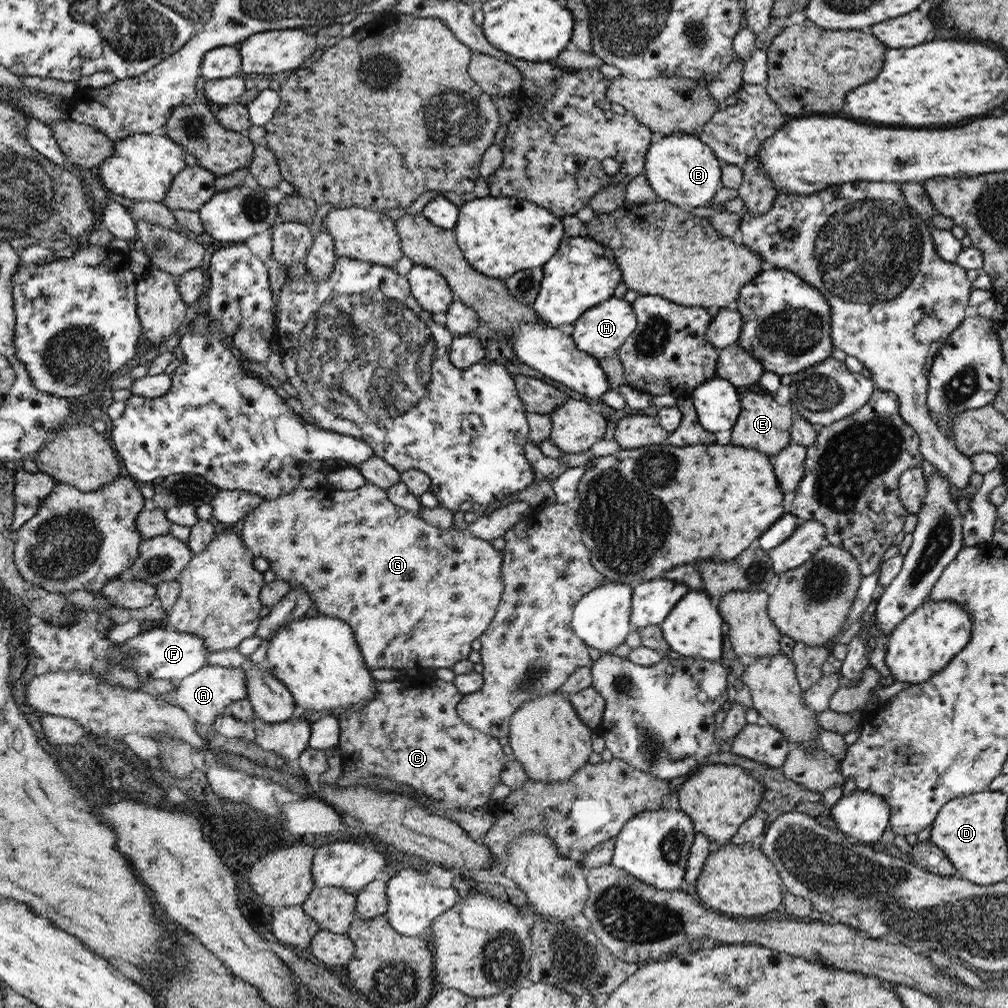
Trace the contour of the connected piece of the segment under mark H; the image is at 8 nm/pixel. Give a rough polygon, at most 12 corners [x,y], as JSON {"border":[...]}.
{"border":[[624,298],[589,308],[573,326],[578,350],[616,354],[637,317]]}

